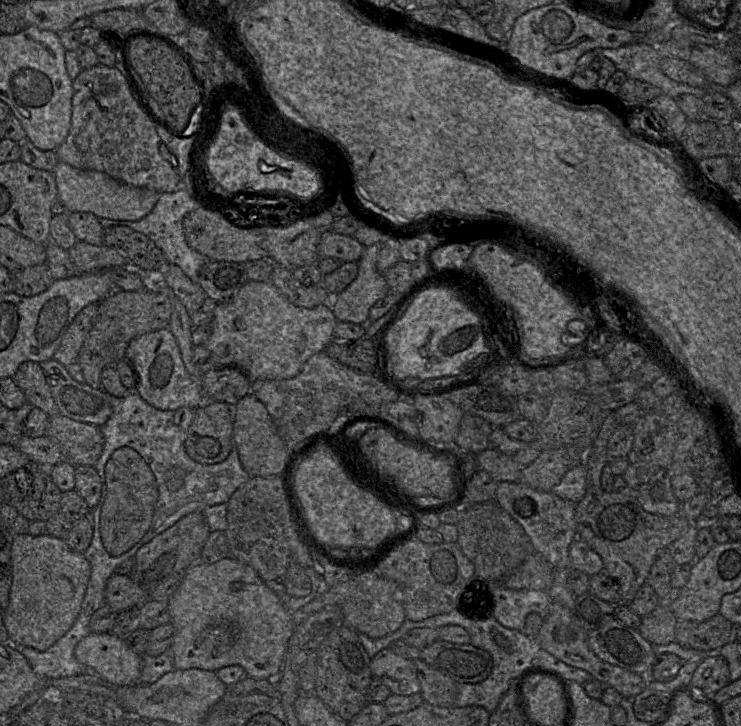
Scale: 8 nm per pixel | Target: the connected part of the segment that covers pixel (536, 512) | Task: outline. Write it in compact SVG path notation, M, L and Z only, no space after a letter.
M499 482L494 501L517 521L530 538L534 551L541 554L554 569L571 569L569 550L578 538L576 525L576 504L552 492L541 492L520 482Z

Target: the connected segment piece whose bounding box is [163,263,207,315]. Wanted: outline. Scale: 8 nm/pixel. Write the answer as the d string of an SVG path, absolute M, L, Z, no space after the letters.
M169 263L163 271L167 286L185 306L189 315L193 315L203 304L207 295L197 282L193 282L182 269Z

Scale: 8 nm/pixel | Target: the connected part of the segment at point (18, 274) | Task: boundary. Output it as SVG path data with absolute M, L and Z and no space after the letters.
M46 264L11 272L12 290L19 296L30 297L47 290L54 281Z

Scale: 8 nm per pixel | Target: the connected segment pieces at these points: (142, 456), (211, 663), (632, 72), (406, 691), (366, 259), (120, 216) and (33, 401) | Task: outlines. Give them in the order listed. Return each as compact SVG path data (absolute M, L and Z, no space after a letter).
M127 389L124 397L110 396L110 405L112 414L108 421L100 426L104 437L104 448L94 465L100 476L102 489L97 506L91 510L94 519L93 537L91 544L84 552L91 566L91 575L81 611L66 634L47 650L38 651L31 647L18 647L33 671L43 681L77 676L86 672L87 668L76 660L74 649L81 639L91 633L89 628L91 616L106 605L107 582L122 562L134 557L141 546L150 542L185 515L203 512L207 507L227 503L232 494L250 479L234 447L228 457L220 463L203 465L192 460L184 448L186 431L174 424L173 411L154 408L140 396L136 389Z
M233 557L223 558L213 564L204 564L199 561L185 570L185 576L168 599L168 612L170 622L174 627L174 639L171 649L174 655L173 666L177 670L201 669L214 671L231 666L239 665L245 670L246 676L259 680L274 680L281 672L288 643L297 626L293 615L283 606L279 597L264 583L258 573L248 564L243 563Z
M634 42L618 48L596 48L595 56L602 55L610 59L617 70L624 72L627 78L650 83L672 98L682 94L701 97L706 89L697 89L688 84L669 78L660 68L662 51L655 44Z
M389 648L378 652L370 660L372 677L379 678L396 695L412 695L420 692L413 660L395 654Z
M380 244L365 247L356 278L328 302L337 321L367 325L372 306L391 292L384 273L377 270L379 252Z
M60 161L57 162L53 173L58 200L64 204L68 213L89 212L97 218L137 221L151 212L160 195L155 191L117 181L103 172L77 169Z
M33 361L21 363L12 379L23 391L27 403L41 409L49 417L60 414L39 363Z

